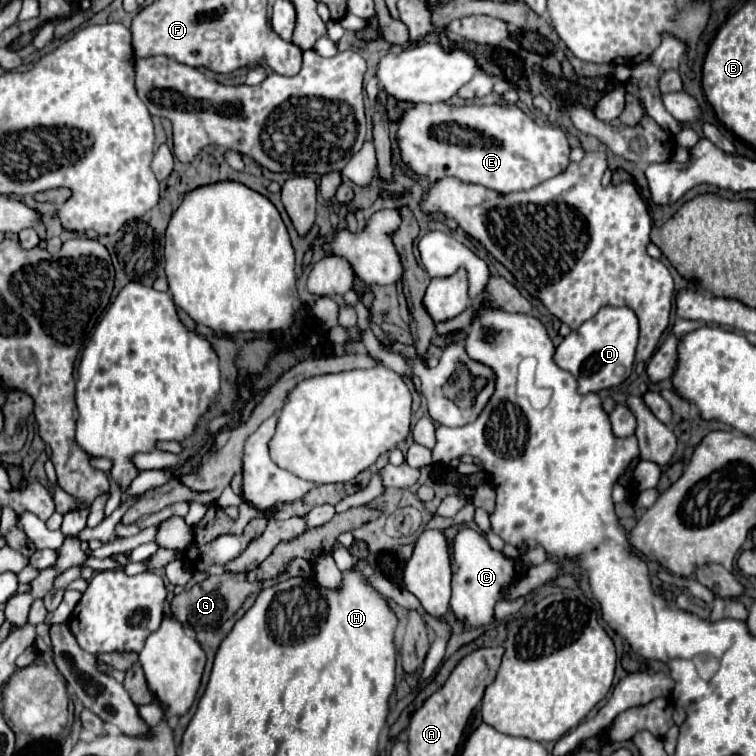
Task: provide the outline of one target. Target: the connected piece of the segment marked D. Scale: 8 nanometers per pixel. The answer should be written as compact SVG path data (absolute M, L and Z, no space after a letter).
M602 307L592 319L572 331L556 347L554 361L560 369L572 373L578 381L580 393L596 393L616 387L630 377L634 365L634 353L638 343L638 319L628 307Z

